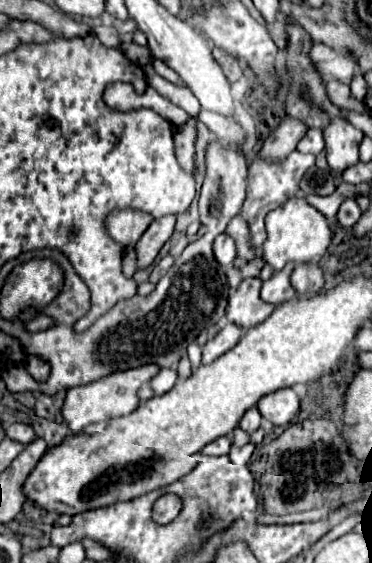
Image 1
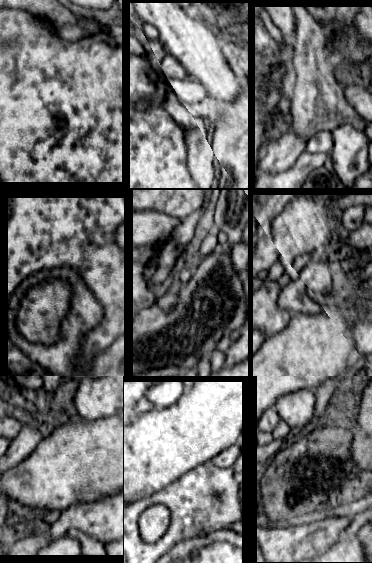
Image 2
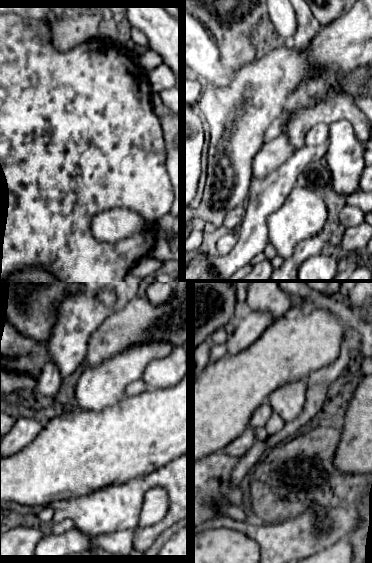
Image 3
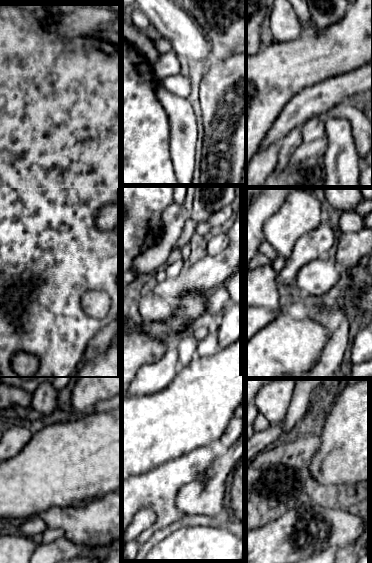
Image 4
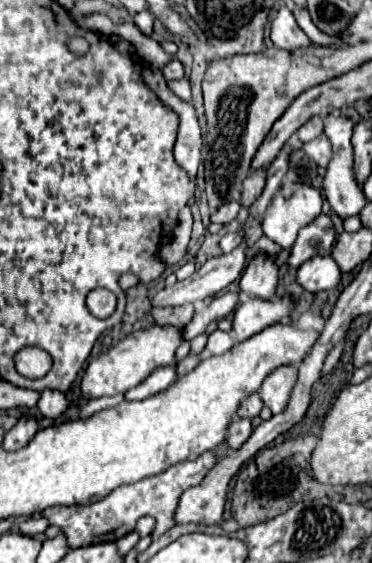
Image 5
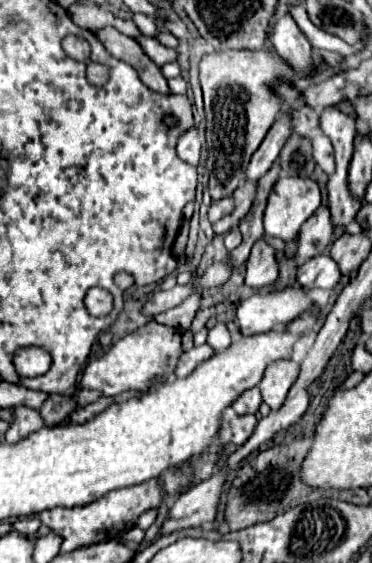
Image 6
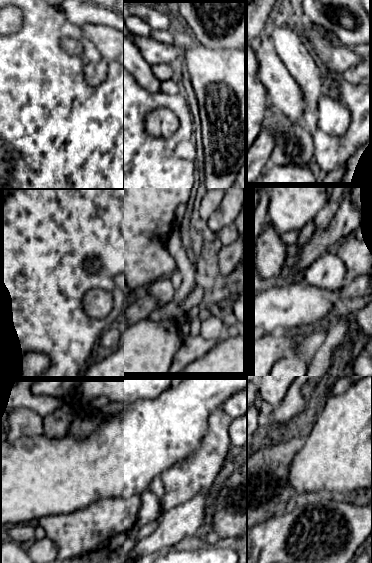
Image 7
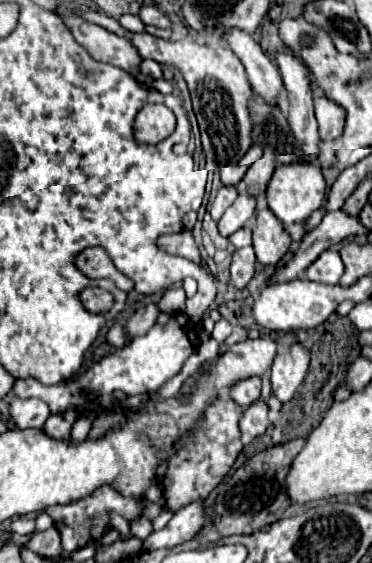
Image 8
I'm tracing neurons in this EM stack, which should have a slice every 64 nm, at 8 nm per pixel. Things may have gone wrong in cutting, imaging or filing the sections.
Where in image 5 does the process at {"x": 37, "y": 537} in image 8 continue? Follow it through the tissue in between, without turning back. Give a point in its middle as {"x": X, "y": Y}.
{"x": 53, "y": 551}

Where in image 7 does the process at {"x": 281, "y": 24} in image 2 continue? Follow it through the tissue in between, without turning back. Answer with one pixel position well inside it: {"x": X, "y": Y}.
{"x": 290, "y": 44}

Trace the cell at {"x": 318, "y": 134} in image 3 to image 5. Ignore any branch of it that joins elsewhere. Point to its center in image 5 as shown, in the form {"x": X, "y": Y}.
{"x": 315, "y": 128}

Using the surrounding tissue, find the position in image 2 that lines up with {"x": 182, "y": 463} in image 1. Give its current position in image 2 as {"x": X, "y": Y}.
{"x": 173, "y": 474}

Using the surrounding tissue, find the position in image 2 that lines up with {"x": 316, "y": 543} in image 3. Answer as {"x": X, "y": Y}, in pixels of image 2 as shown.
{"x": 321, "y": 545}

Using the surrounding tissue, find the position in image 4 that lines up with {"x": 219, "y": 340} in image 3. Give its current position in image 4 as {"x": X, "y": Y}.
{"x": 201, "y": 339}

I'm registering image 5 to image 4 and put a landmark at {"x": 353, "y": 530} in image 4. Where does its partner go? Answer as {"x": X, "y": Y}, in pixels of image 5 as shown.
{"x": 358, "y": 525}

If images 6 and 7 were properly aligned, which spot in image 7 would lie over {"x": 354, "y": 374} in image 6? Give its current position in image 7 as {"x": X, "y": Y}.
{"x": 361, "y": 374}

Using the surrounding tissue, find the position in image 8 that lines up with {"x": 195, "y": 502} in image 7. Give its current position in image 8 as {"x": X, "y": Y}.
{"x": 205, "y": 496}

